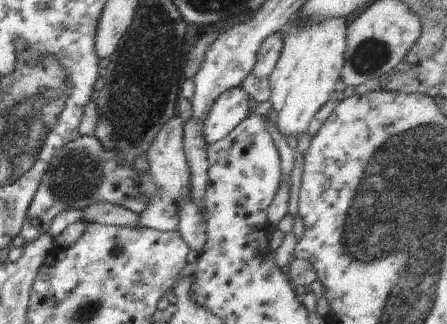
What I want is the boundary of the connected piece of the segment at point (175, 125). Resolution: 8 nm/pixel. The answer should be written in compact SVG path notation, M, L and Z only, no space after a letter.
M177 114L174 115L155 136L150 148L145 152L149 160L149 173L155 180L159 191L156 196L147 201L146 211L140 213L139 224L142 227L156 229L157 231L175 231L179 225L177 214L177 202L182 197L190 194L189 176L190 171L184 154L183 147L183 125L184 120Z

